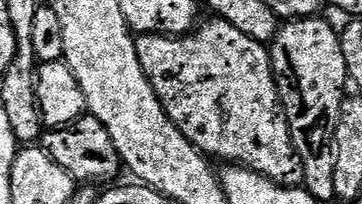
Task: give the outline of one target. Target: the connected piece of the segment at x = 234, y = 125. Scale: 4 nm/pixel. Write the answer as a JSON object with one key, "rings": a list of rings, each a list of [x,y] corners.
{"rings":[[[216,17],[210,18],[210,20],[210,23],[202,22],[200,26],[190,31],[188,35],[138,34],[136,36],[137,52],[139,53],[139,65],[143,65],[143,73],[147,73],[147,77],[153,82],[153,88],[167,113],[167,117],[171,117],[171,121],[177,123],[177,126],[187,137],[187,141],[195,144],[197,149],[202,151],[206,157],[218,155],[219,158],[226,159],[224,161],[226,164],[240,165],[249,168],[251,171],[258,171],[261,175],[266,175],[267,178],[272,179],[274,183],[280,183],[286,187],[301,187],[305,182],[303,165],[301,164],[301,159],[297,156],[297,150],[289,132],[289,122],[281,109],[281,98],[277,92],[277,82],[273,76],[273,63],[269,60],[269,47],[251,37],[247,37],[247,33],[242,33],[240,29],[235,29],[235,25],[231,25],[227,21]]]}

